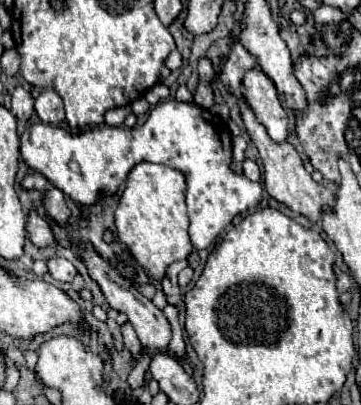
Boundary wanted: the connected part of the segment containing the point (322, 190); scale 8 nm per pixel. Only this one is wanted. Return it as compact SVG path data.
M239 99L239 107L241 107L241 117L245 119L245 125L247 125L247 133L249 133L251 141L257 145L259 155L263 159L263 167L265 167L265 179L263 181L265 181L267 193L275 201L279 201L279 203L287 205L289 209L293 209L295 213L305 215L311 223L317 223L321 219L321 215L323 215L323 209L335 205L335 195L325 185L319 185L319 183L315 183L311 179L311 175L305 171L305 167L301 163L301 157L297 155L297 151L295 151L295 147L291 143L287 143L287 141L285 143L271 141L265 127L255 119L251 109L241 99Z

